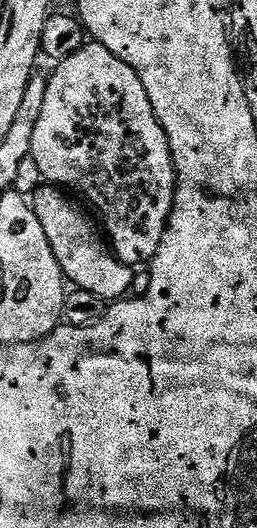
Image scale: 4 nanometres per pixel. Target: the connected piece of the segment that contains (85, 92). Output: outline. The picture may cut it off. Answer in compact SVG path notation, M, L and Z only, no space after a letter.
M84 43L66 60L57 61L55 68L58 69L49 73L46 82L44 110L40 110L36 130L32 130L29 159L32 164L34 160L45 183L63 190L78 188L77 195L87 196L91 209L98 208L102 215L101 227L120 262L131 266L145 265L158 253L166 232L174 205L176 179L170 143L152 110L152 102L148 102L148 94L136 70L120 62L112 50L100 43Z

